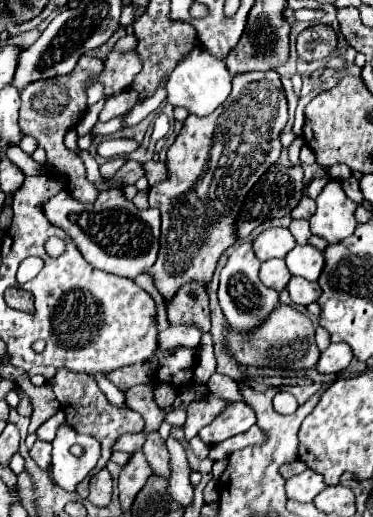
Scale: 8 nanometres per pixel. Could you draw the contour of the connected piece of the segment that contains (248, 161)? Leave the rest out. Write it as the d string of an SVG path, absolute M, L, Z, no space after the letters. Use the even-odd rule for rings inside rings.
M257 71L241 73L233 77L233 91L221 107L207 117L189 115L183 123L181 133L167 151L167 181L157 183L149 189L149 205L161 211L161 253L149 269L149 275L155 279L155 287L167 299L177 293L185 281L205 281L209 283L213 271L219 263L219 257L229 249L237 239L233 235L233 219L237 219L237 209L247 191L257 183L257 179L279 159L281 155L281 131L287 123L287 101L277 71ZM201 175L215 175L215 187L201 181Z

